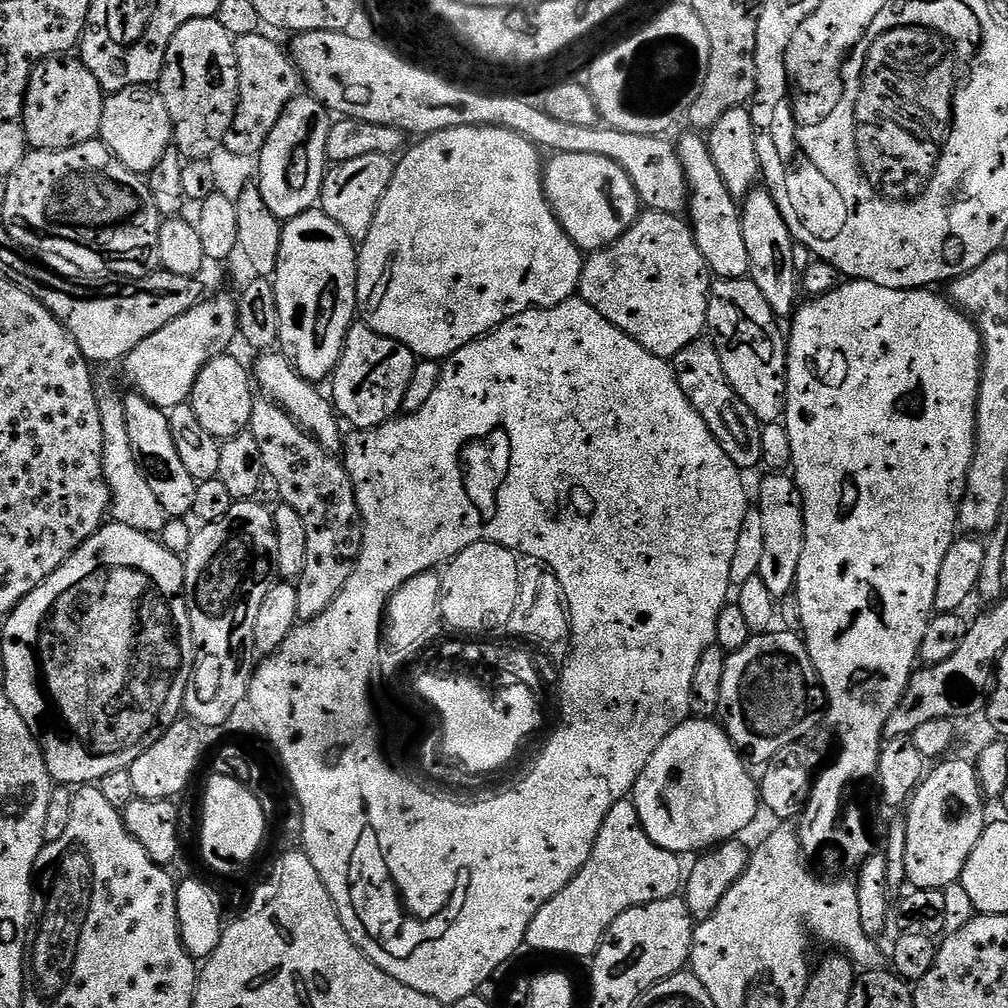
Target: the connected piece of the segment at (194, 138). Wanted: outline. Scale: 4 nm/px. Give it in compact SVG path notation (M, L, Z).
M213 18L211 20L191 20L190 22L186 22L186 26L182 26L182 30L178 30L178 34L174 34L174 38L166 50L166 62L158 81L158 91L162 94L162 102L166 102L166 110L170 110L175 147L180 149L180 155L187 161L209 159L216 150L224 147L224 139L228 132L232 130L236 103L238 102L238 58L234 54L235 45L236 41L234 37Z

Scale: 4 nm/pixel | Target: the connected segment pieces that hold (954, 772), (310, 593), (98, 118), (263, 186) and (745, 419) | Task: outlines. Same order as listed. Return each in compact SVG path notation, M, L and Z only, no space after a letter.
M945 759L920 781L906 805L908 817L902 820L906 830L906 880L913 889L949 888L963 874L967 859L982 838L986 825L984 787L971 759Z
M257 398L248 426L262 452L267 479L276 483L279 499L298 510L298 518L302 518L302 526L306 526L306 566L296 589L300 620L313 620L338 598L360 560L364 520L360 516L352 479L343 463L305 432L275 401Z
M49 58L41 60L28 79L28 89L24 95L24 115L22 123L28 135L29 145L36 150L62 150L70 146L78 146L87 140L97 139L102 126L102 110L104 109L105 91L100 87L98 78L90 74L90 70L79 58Z
M301 94L284 107L274 130L270 130L270 138L266 138L266 146L262 146L258 157L258 187L266 206L270 206L270 214L277 216L280 221L293 220L298 218L298 214L311 212L317 207L324 175L330 167L328 139L333 123L333 113L321 100L311 94Z
M701 338L690 342L686 350L673 356L672 369L676 375L678 386L682 386L682 394L694 406L694 410L702 418L702 422L710 430L714 438L718 438L718 446L726 450L726 454L741 470L760 468L762 456L762 425L760 419L738 398L734 386L726 378L722 370L722 358L718 358L718 350L711 339Z

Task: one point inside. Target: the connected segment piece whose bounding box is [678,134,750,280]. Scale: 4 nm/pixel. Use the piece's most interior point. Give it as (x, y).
(715, 222)

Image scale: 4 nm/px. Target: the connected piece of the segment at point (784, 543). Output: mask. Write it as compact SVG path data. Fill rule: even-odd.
M773 471L760 484L760 528L764 531L764 548L760 553L758 574L778 602L793 595L798 566L803 560L807 542L804 525L804 503L795 479L783 471Z

